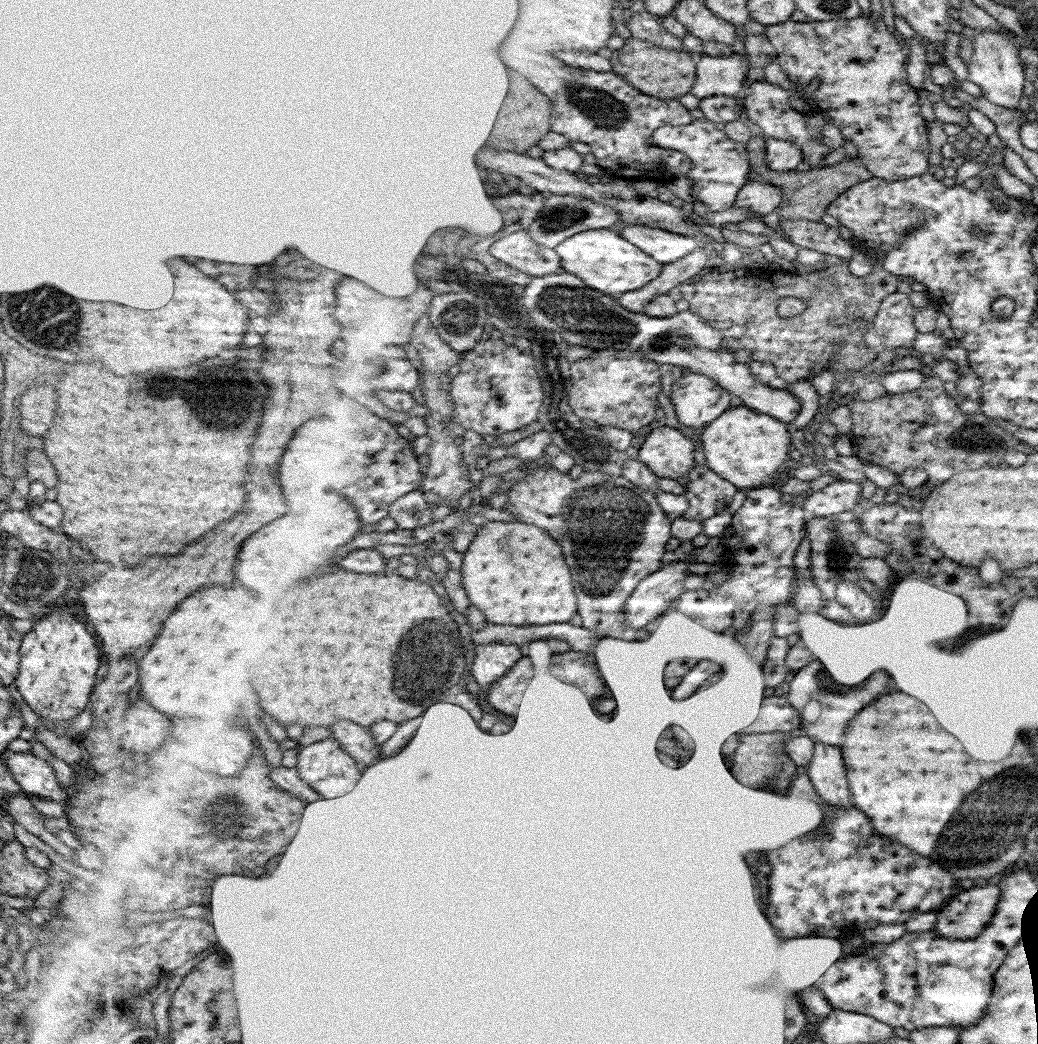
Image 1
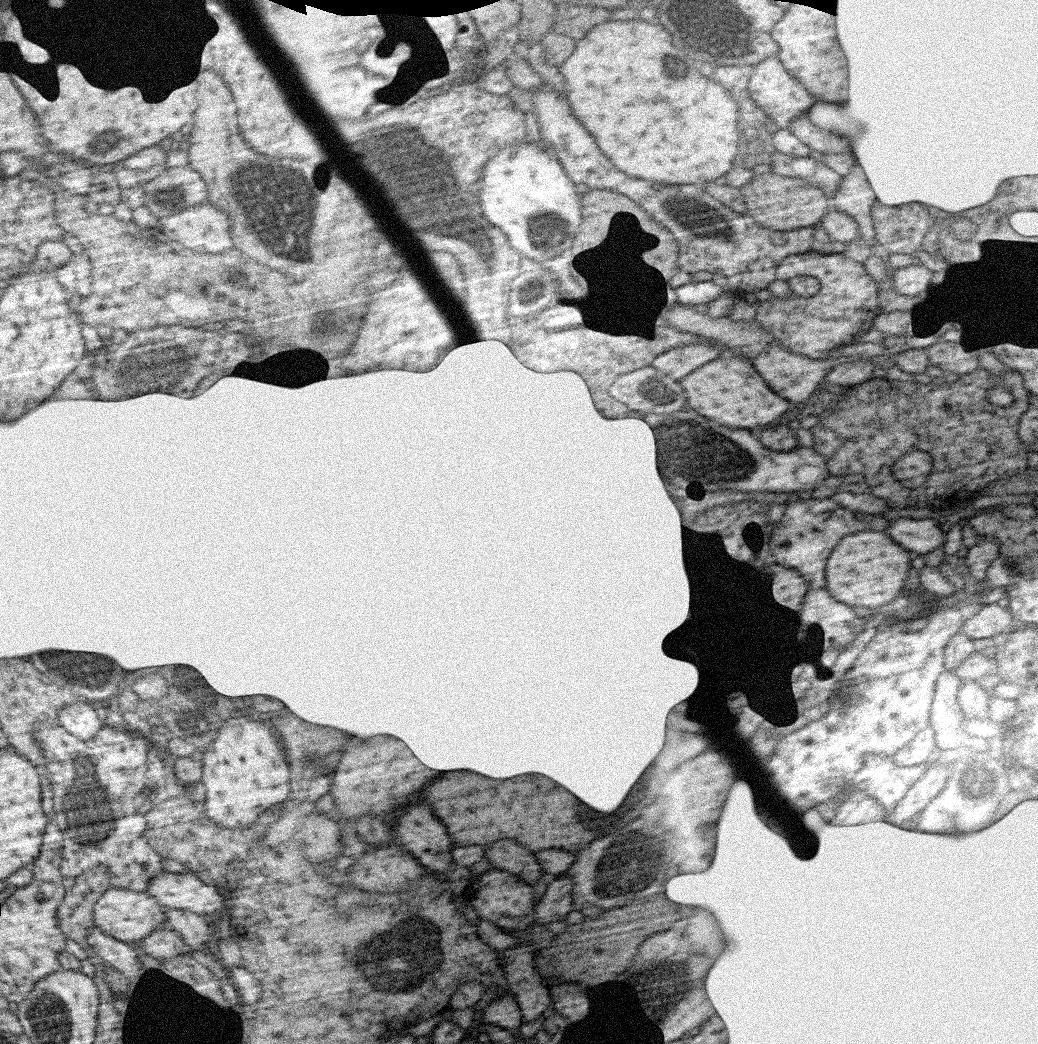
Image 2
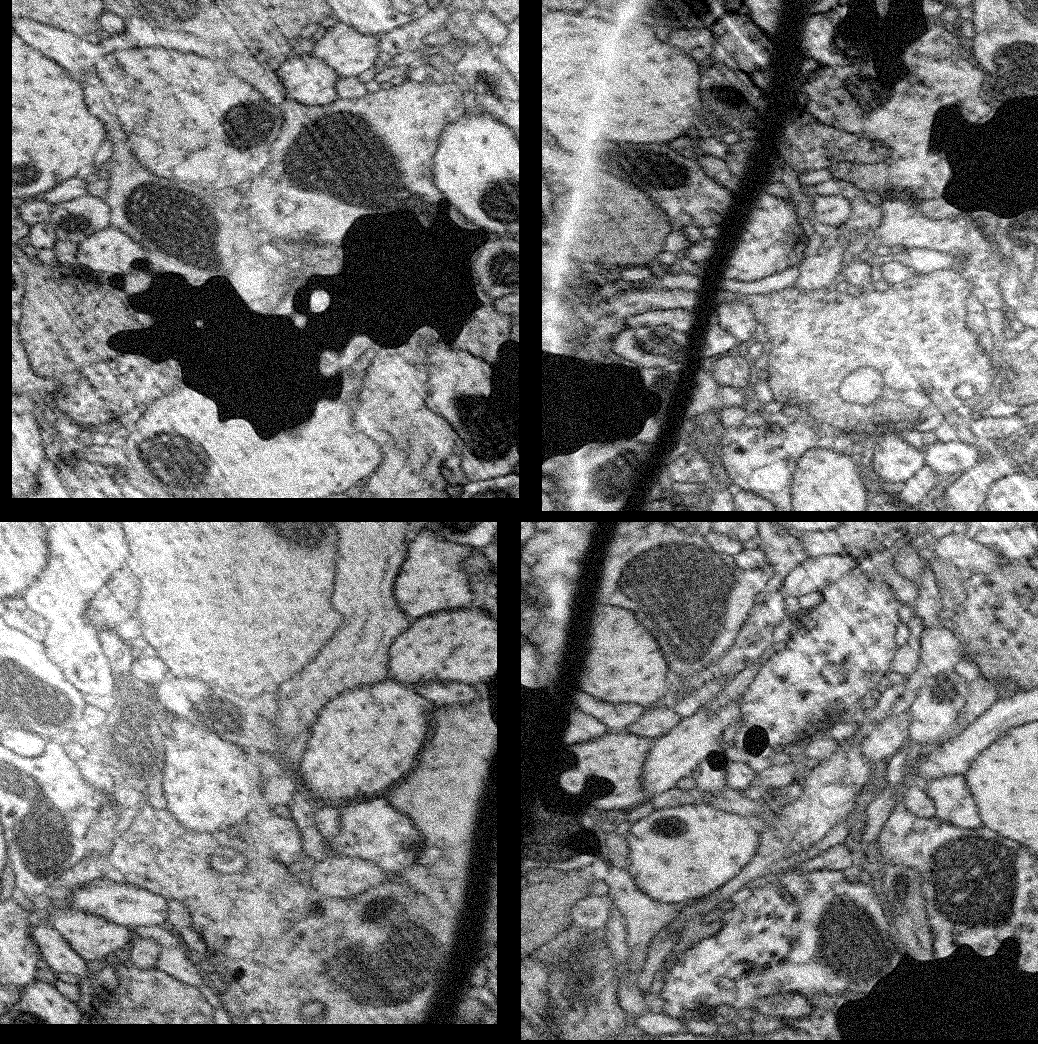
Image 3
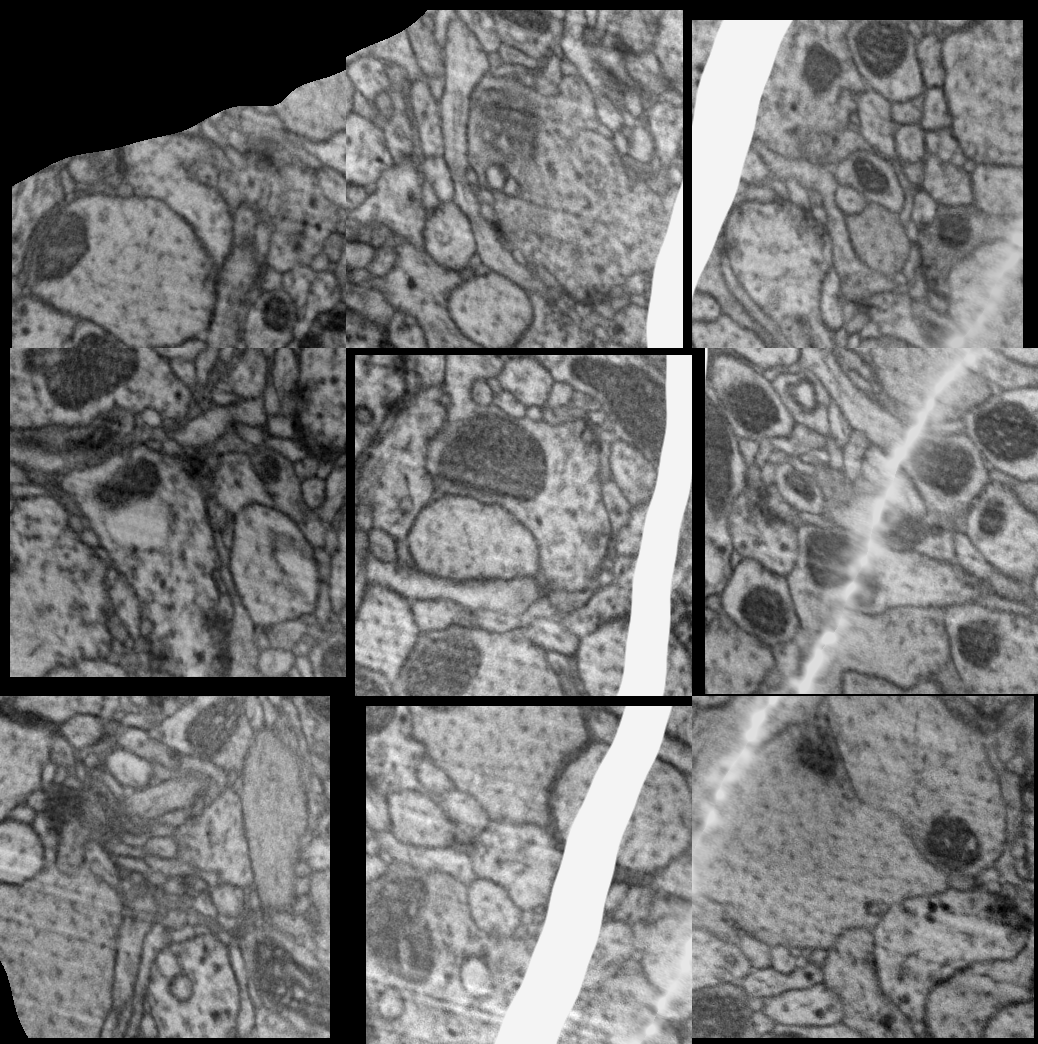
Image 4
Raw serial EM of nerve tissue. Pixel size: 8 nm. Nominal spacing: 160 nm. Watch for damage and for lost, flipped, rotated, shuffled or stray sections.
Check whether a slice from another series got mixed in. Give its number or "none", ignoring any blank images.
none

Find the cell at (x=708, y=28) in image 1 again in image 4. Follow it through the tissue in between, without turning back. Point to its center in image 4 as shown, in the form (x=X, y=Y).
(x=948, y=184)

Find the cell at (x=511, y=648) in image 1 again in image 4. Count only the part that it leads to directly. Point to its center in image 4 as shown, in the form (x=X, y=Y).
(x=436, y=612)

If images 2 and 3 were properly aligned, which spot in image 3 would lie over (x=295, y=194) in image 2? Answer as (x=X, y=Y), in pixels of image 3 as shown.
(x=203, y=217)

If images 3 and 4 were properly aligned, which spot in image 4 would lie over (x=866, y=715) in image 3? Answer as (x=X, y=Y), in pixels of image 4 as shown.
(x=282, y=349)

